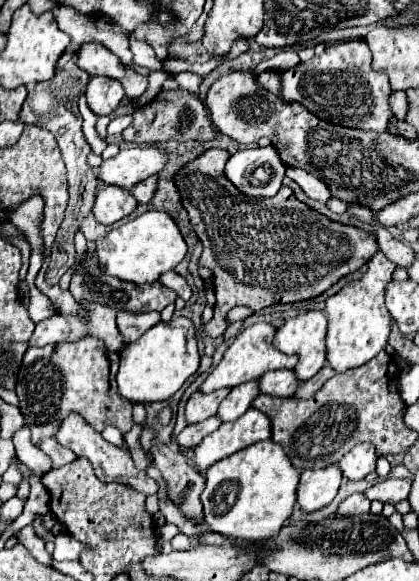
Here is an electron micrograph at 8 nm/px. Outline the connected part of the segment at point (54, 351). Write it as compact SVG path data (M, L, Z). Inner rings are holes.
M86 337L76 343L30 347L18 373L16 393L20 399L24 423L32 431L32 443L40 443L44 437L54 437L62 419L70 411L80 413L96 431L102 431L106 425L114 425L122 433L128 433L134 425L132 403L122 403L122 399L118 399L116 387L112 385L108 349L104 341L96 337ZM58 369L62 373L60 387Z

